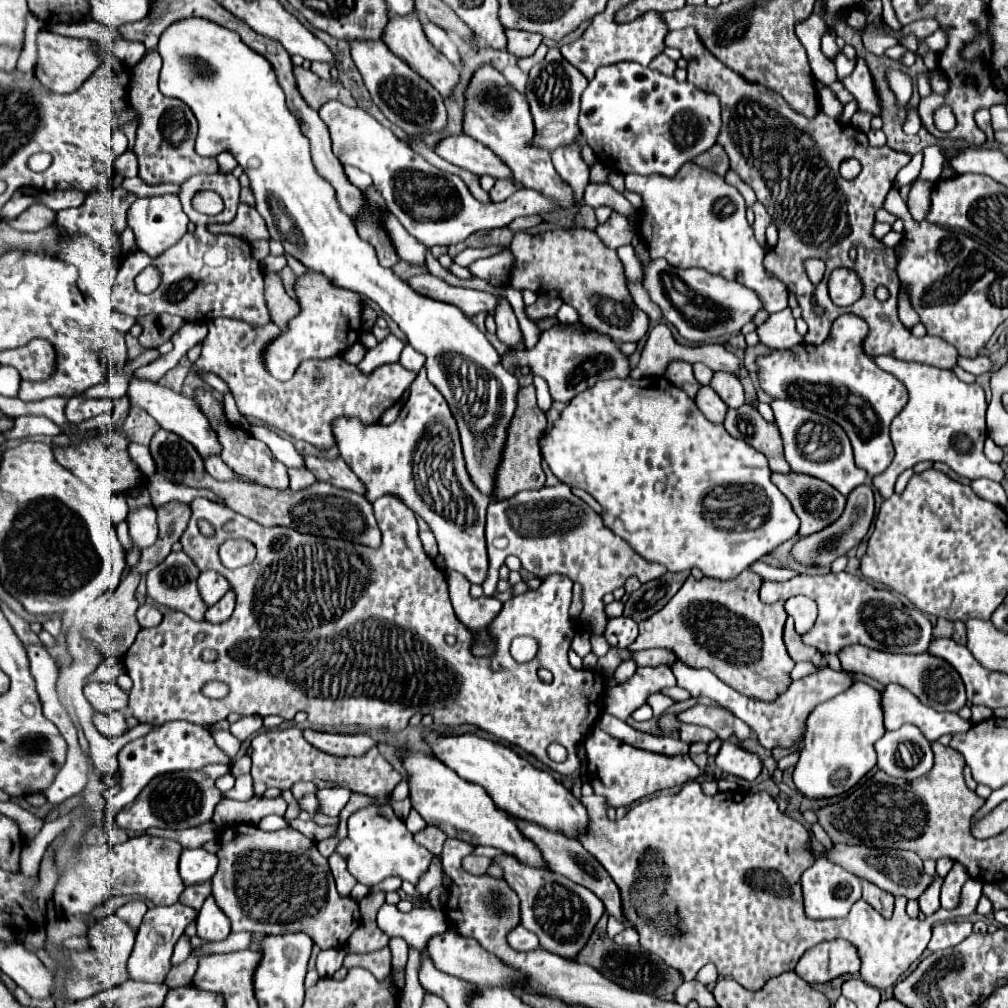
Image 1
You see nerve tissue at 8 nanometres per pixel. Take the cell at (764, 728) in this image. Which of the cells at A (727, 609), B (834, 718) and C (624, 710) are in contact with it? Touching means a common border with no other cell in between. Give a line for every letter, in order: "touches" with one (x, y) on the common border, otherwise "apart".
A: touches (731, 686)
B: touches (822, 702)
C: touches (674, 675)

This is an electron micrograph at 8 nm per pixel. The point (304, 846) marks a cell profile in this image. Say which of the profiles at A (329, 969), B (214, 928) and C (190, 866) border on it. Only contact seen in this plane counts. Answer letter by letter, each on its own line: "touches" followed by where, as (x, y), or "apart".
A: touches (332, 948)
B: touches (222, 911)
C: touches (216, 868)

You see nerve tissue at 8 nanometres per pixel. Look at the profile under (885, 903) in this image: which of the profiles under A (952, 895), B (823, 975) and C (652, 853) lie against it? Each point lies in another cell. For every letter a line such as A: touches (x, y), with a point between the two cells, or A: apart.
A: apart
B: apart
C: touches (877, 910)

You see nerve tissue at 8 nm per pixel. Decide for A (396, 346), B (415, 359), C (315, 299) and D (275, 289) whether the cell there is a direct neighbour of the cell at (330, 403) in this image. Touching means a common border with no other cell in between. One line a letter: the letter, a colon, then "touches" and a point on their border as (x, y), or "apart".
A: touches (375, 367)
B: touches (407, 368)
C: touches (265, 359)
D: touches (276, 325)

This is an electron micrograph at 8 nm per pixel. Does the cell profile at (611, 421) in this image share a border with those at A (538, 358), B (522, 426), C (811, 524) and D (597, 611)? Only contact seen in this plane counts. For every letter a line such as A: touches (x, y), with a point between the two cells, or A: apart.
A: touches (594, 384)
B: touches (539, 444)
C: touches (787, 500)
D: touches (630, 544)

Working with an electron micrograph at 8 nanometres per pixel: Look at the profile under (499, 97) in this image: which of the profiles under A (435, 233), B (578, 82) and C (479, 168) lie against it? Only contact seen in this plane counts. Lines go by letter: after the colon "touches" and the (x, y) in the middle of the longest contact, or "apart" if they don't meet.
A: touches (541, 193)
B: touches (534, 126)
C: touches (496, 155)

